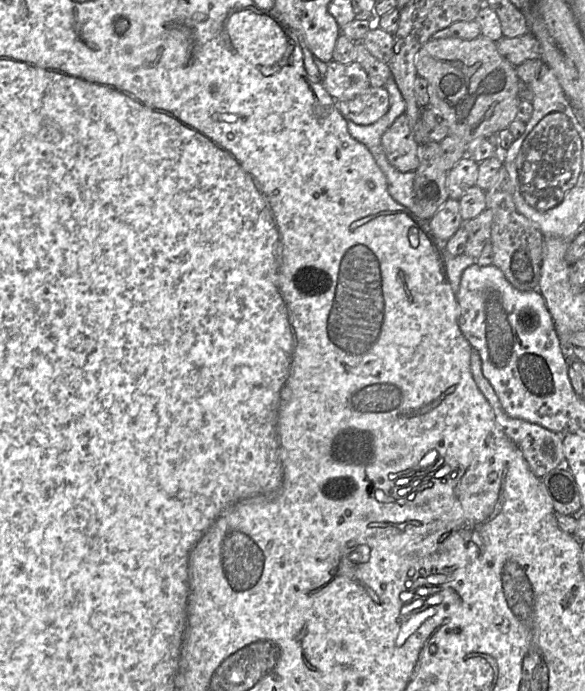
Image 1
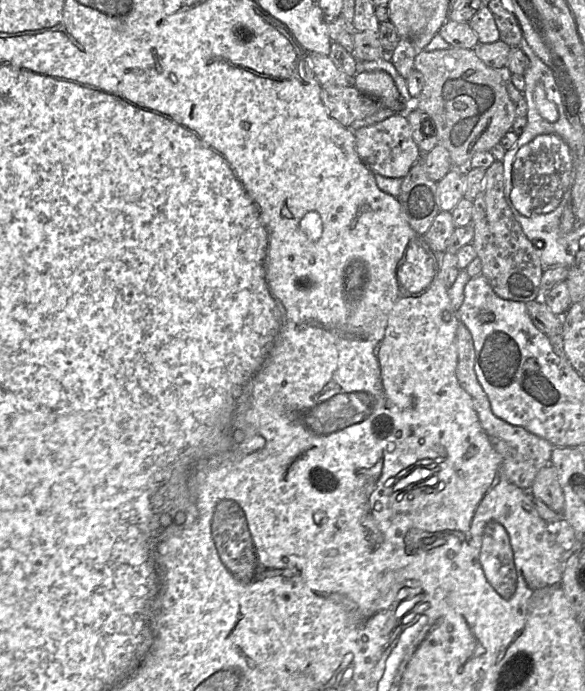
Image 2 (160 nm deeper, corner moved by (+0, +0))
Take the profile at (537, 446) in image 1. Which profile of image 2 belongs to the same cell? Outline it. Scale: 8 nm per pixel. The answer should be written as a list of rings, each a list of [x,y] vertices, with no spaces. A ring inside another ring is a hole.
[[[460,322],[457,327],[456,345],[458,351],[456,377],[460,386],[470,396],[479,422],[486,433],[490,444],[500,458],[502,473],[510,483],[523,490],[529,491],[537,473],[543,467],[550,465],[554,446],[548,441],[528,432],[524,428],[511,425],[493,414],[489,399],[475,373],[475,348],[472,336],[462,322]]]

